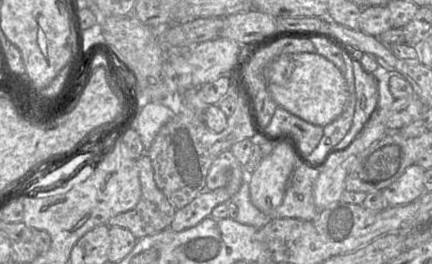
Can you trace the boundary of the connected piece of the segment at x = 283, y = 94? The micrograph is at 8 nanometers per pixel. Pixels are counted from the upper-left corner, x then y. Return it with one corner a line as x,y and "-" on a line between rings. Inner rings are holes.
316,53
284,54
266,65
265,82
277,104
304,121
326,126
337,119
349,100
347,83
340,70

